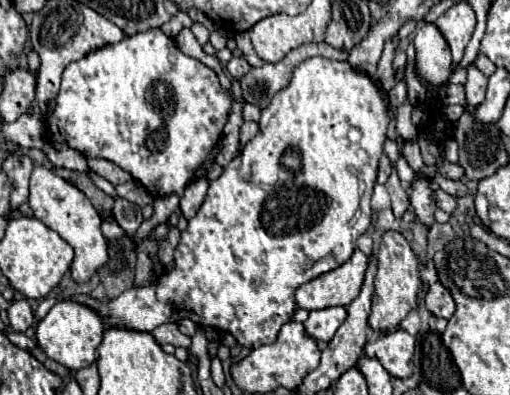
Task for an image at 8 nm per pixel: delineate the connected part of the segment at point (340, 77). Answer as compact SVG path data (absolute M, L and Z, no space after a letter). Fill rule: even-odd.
M313 56L305 62L301 62L293 72L291 84L287 88L283 88L281 92L277 92L275 98L269 102L269 106L265 106L265 110L261 112L259 134L253 140L249 140L249 144L245 144L241 148L241 152L223 168L223 174L209 184L209 192L205 196L203 206L199 208L195 218L189 220L189 226L181 234L181 242L175 248L175 266L173 266L173 270L167 270L155 284L143 286L143 288L131 288L131 290L123 292L119 298L109 300L109 302L99 302L95 298L91 298L89 294L77 294L77 296L71 296L69 300L93 308L99 314L99 318L103 320L103 324L113 326L113 328L151 332L159 324L179 322L183 318L189 318L197 326L213 326L213 328L219 328L223 332L231 332L235 336L235 340L241 346L247 346L247 348L257 348L261 344L271 344L277 338L277 332L281 330L281 326L291 320L291 316L297 308L295 306L295 288L309 282L309 280L313 280L313 278L317 278L319 274L325 274L325 272L341 266L343 262L347 262L349 256L353 254L353 250L357 248L357 238L371 224L369 198L371 198L371 192L373 192L373 184L377 180L377 162L383 154L387 124L389 124L387 102L383 98L383 92L373 84L373 80L367 74L353 70L349 66L349 62L327 60L327 58L321 58L321 56ZM351 132L357 132L357 140L351 138ZM359 182L365 184L365 196L361 196Z

